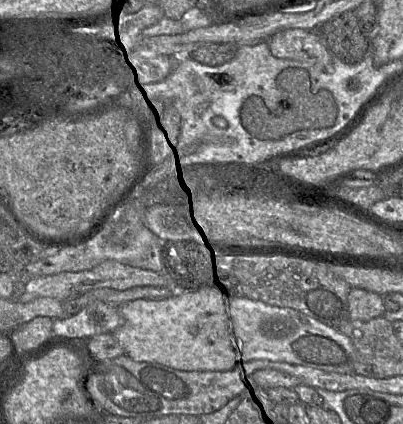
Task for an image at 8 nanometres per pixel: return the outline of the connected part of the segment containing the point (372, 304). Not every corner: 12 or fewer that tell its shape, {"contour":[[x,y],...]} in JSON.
{"contour":[[361,288],[348,295],[348,318],[368,321],[386,312],[383,296]]}

